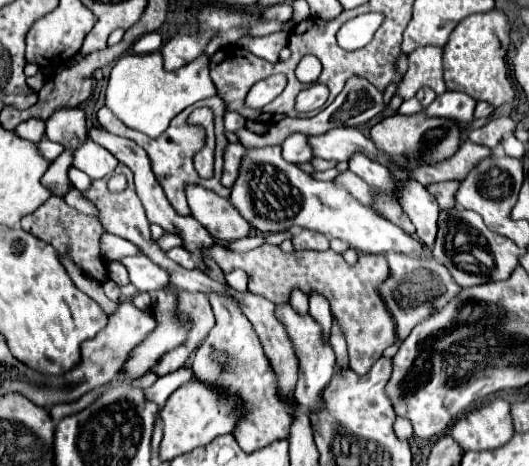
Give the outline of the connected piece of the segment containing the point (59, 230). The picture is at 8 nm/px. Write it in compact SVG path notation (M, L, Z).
M51 197L47 203L43 203L33 215L27 215L25 219L21 219L21 229L29 231L31 235L35 235L41 241L47 241L49 245L55 247L55 251L65 253L69 249L69 255L73 257L73 261L95 281L107 281L107 267L105 261L99 253L99 237L103 233L103 227L99 223L97 217L93 215L85 215L73 207L69 207L61 197Z

